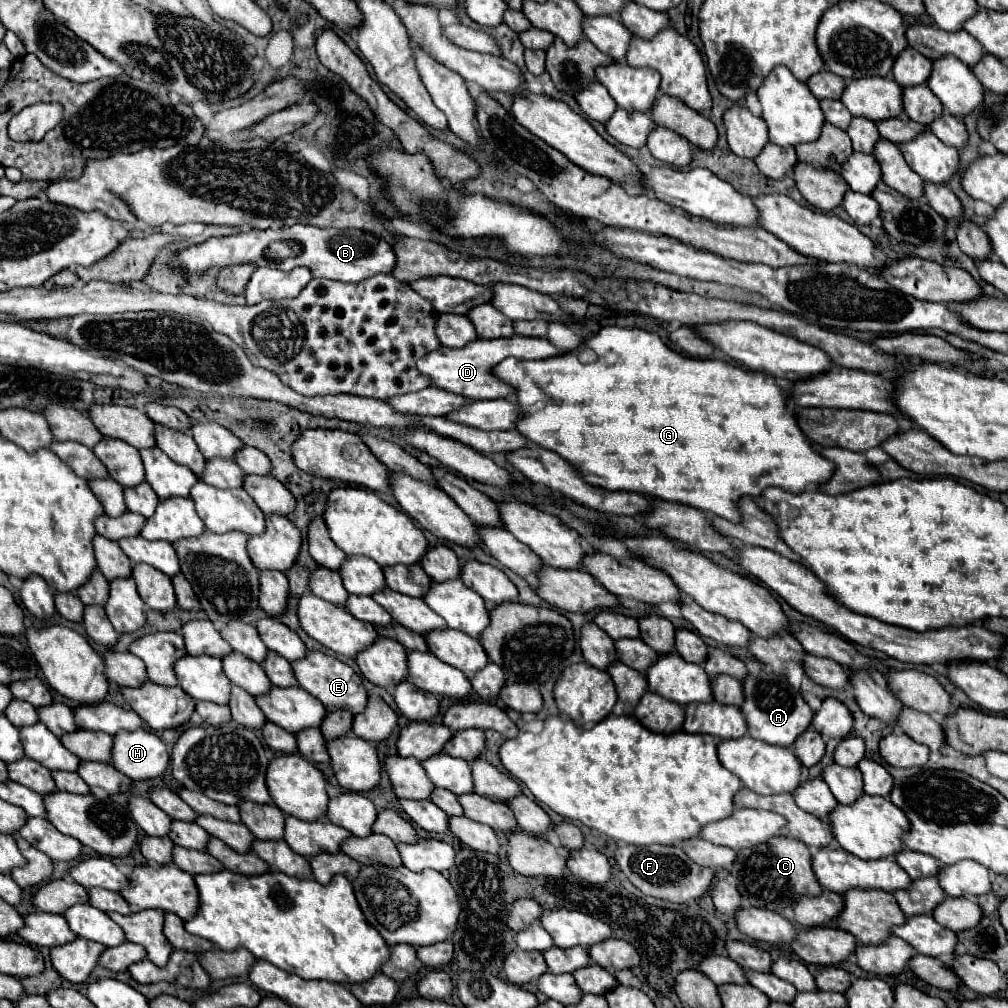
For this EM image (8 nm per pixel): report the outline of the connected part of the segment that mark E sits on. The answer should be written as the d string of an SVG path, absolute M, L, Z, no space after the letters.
M307 651L303 659L293 661L291 669L295 671L295 679L299 683L299 687L303 687L307 693L311 693L313 697L317 697L325 709L335 711L335 709L347 709L351 713L361 713L367 705L367 691L361 683L361 677L345 663L341 663L339 659L325 655L321 651Z

